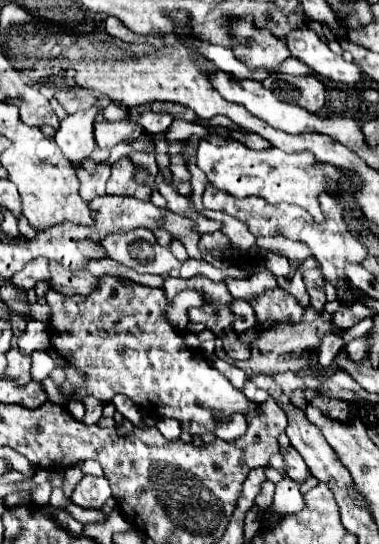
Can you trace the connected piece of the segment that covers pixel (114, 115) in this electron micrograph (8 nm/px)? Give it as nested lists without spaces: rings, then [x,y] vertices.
[[[111,103],[103,109],[104,117],[109,121],[129,120],[130,115],[127,110],[122,109],[118,104]]]

